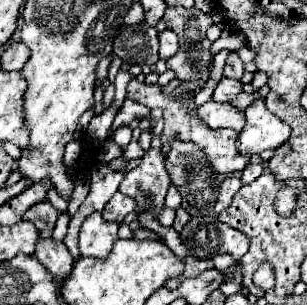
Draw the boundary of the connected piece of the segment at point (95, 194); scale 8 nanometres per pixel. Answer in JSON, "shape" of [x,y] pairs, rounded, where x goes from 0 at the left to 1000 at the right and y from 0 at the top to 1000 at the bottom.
{"shape":[[[319,534],[306,554],[300,554],[300,574],[293,574],[293,633],[287,646],[274,652],[274,666],[261,672],[254,698],[228,718],[228,738],[221,738],[221,764],[208,777],[208,797],[221,810],[221,823],[235,830],[241,849],[261,843],[261,823],[254,823],[254,797],[248,797],[248,777],[254,777],[254,757],[261,757],[261,738],[267,725],[306,698],[306,692],[332,692],[332,672],[365,646],[365,633],[378,626],[378,580],[365,574],[371,561],[365,554],[332,554],[332,534]]]}

